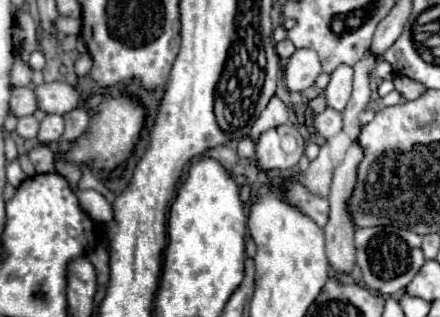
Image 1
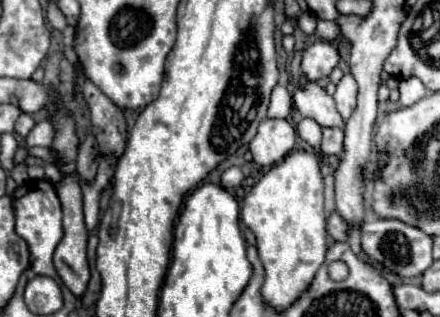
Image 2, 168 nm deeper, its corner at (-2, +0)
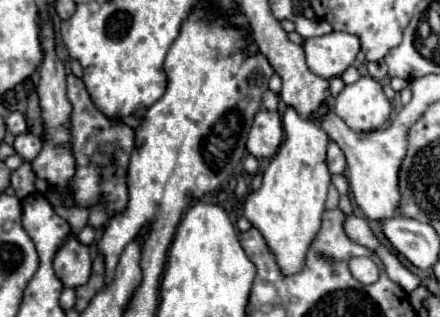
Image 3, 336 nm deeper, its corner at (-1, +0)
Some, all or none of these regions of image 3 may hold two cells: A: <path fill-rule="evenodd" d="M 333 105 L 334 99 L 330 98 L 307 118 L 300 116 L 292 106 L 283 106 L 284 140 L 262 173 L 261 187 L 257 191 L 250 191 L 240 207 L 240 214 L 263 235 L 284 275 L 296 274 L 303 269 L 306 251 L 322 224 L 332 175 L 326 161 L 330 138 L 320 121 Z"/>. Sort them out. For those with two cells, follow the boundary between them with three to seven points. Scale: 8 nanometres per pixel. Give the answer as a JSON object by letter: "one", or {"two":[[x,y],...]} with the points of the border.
{"A":"one"}

